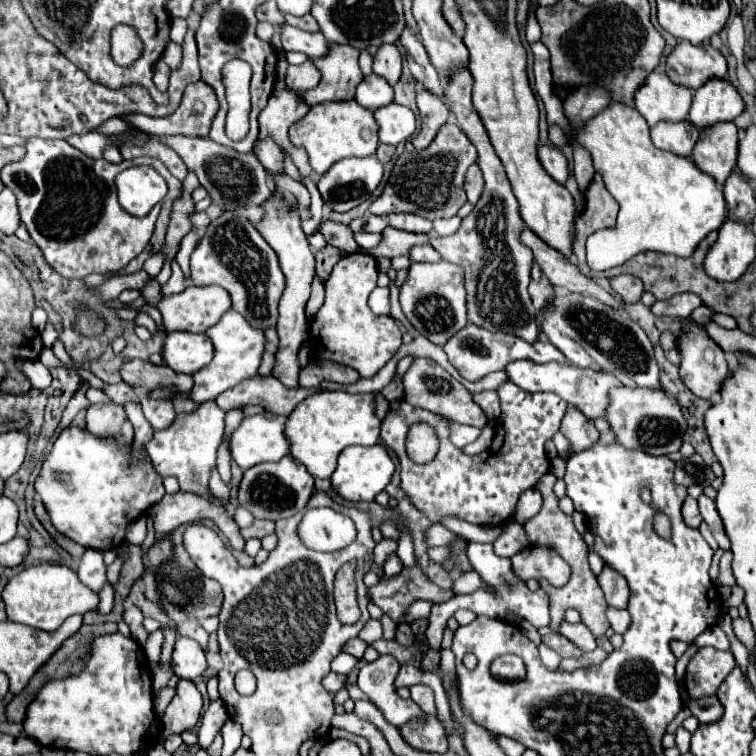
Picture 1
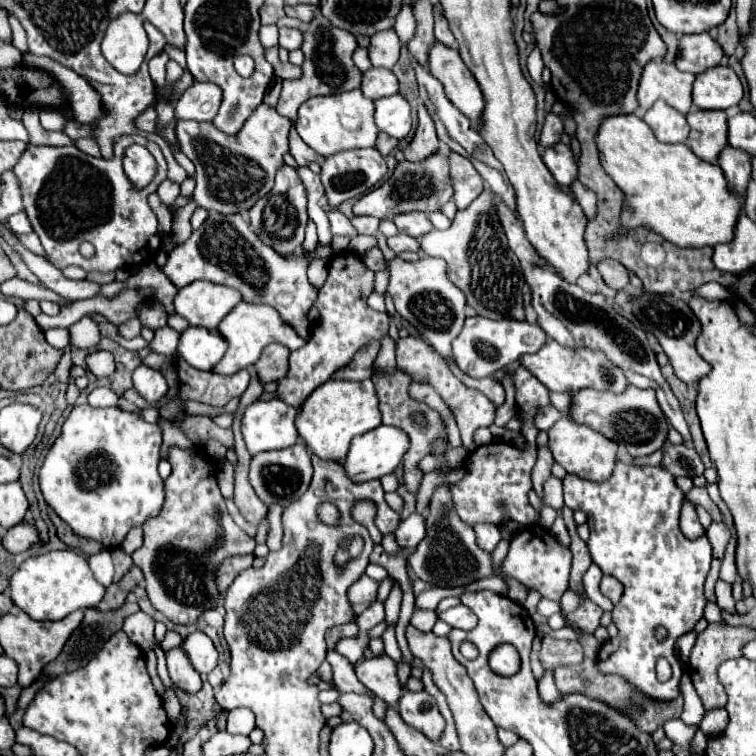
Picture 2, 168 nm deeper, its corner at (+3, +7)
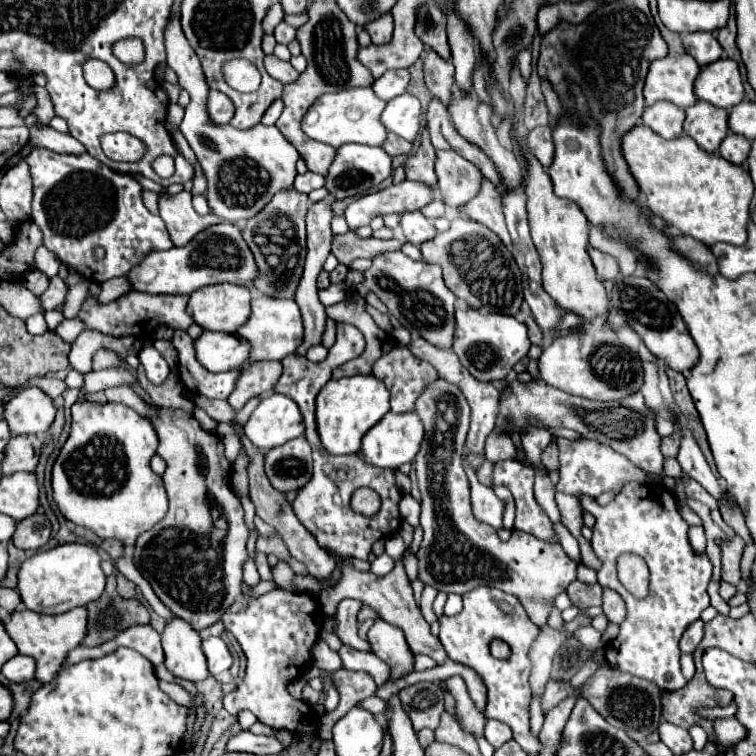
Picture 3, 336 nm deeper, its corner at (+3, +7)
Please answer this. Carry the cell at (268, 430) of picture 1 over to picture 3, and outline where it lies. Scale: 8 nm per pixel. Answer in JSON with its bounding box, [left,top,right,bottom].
[244,393,304,451]

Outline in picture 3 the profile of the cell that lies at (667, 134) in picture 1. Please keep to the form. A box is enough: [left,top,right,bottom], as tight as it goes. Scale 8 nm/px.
[642,101,684,139]

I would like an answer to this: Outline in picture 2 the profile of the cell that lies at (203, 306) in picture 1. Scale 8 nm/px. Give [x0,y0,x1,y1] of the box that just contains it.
[174,281,238,329]

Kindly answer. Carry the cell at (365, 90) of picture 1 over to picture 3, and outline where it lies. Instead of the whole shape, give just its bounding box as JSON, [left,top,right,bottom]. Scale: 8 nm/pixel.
[372,69,410,101]

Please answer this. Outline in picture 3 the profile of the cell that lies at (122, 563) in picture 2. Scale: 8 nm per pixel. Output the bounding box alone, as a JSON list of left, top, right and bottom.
[82,575,150,647]

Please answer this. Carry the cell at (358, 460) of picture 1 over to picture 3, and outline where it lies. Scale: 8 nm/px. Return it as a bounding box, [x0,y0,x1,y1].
[362,411,424,467]

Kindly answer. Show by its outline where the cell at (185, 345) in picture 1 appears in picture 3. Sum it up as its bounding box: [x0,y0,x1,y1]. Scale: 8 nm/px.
[194,331,250,373]

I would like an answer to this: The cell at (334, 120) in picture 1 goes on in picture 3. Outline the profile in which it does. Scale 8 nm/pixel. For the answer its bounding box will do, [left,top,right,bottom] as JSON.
[302,87,386,147]

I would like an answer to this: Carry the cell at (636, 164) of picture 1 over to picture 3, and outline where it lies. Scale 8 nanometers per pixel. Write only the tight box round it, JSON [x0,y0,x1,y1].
[622,123,752,245]

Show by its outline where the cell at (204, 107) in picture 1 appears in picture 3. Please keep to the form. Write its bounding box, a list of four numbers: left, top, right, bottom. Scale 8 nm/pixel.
[208,91,234,125]

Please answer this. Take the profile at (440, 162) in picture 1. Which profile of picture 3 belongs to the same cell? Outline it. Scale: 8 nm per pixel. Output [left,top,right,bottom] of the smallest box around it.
[346,181,434,231]

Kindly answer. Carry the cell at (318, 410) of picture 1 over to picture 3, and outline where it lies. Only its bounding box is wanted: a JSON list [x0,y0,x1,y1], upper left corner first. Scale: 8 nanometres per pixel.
[316,375,390,455]

